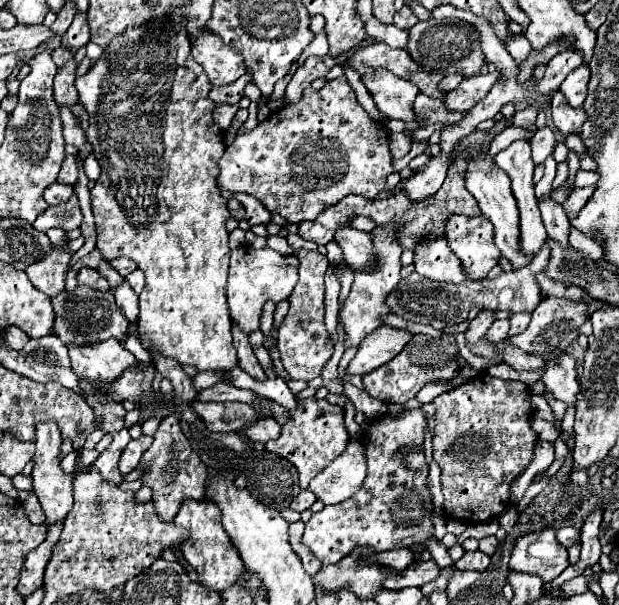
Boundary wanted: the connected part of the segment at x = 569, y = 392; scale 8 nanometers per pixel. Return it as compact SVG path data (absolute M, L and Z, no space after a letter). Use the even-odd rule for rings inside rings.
M559 353L547 357L547 371L541 381L545 383L545 389L553 395L553 399L575 407L579 383L575 373L575 359L571 355Z

